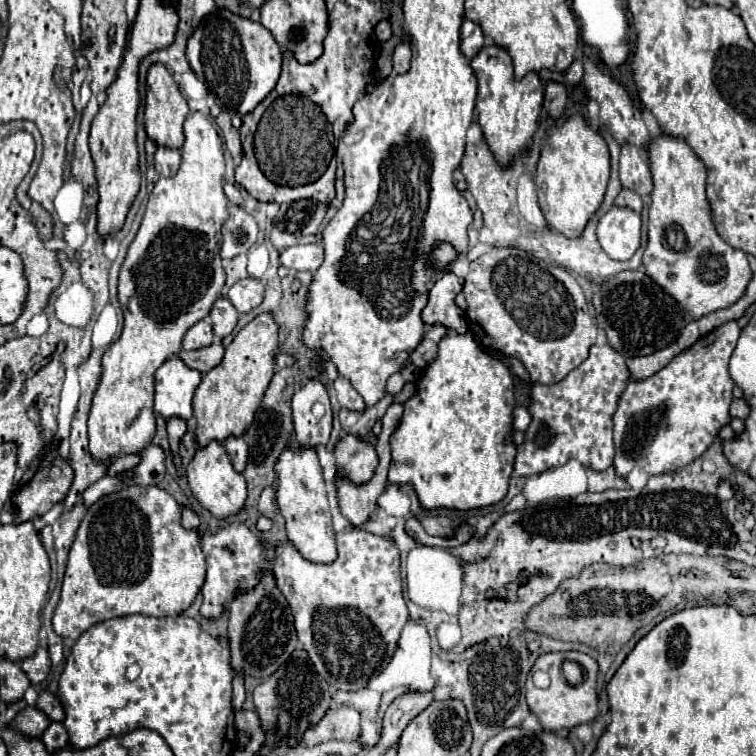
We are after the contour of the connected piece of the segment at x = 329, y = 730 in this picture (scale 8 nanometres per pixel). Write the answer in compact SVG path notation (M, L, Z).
M338 707L336 711L328 709L328 713L314 727L304 731L304 745L318 745L332 739L356 741L360 735L360 713L352 707Z

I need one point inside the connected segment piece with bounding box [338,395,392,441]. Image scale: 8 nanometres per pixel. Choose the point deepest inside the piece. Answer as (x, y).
(352, 422)

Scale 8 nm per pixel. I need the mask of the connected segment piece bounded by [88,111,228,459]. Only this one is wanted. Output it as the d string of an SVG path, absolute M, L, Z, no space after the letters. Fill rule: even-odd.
M194 111L186 117L184 121L184 147L182 147L182 165L178 169L178 173L174 177L166 177L166 179L158 179L152 193L150 193L150 199L148 199L148 205L146 205L146 213L144 213L144 219L142 219L142 225L140 225L140 231L136 235L136 239L132 241L130 249L128 249L128 255L124 259L124 265L122 265L122 271L120 271L120 283L118 283L118 299L120 299L120 305L122 305L122 311L124 311L124 327L122 327L122 335L116 343L112 343L104 357L102 357L102 379L100 379L100 385L94 393L94 399L92 399L92 409L90 409L90 417L88 417L88 439L90 439L90 453L92 457L96 459L110 459L110 457L116 457L118 453L136 453L136 451L142 451L144 447L150 445L152 437L154 437L154 431L156 431L156 419L154 419L154 373L160 365L164 365L164 361L168 361L168 357L174 357L178 355L178 351L182 349L182 337L184 333L194 325L198 323L200 319L204 319L212 307L212 303L220 297L220 289L224 287L224 281L226 281L226 273L222 269L222 261L220 261L220 241L222 241L222 223L228 219L228 201L226 201L226 195L222 191L222 183L224 183L224 155L222 155L222 139L218 137L218 131L214 129L214 125L200 113L200 111ZM168 231L182 231L186 233L190 239L166 239L166 233Z

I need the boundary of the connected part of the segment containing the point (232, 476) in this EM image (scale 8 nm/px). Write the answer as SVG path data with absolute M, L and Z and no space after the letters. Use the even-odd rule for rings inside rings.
M210 441L206 447L200 447L194 453L194 457L186 469L186 475L188 475L188 485L190 485L192 493L196 495L196 499L200 501L200 505L206 507L216 517L222 519L222 517L234 515L242 509L242 505L246 501L246 481L244 481L244 475L232 467L232 461L222 443Z

